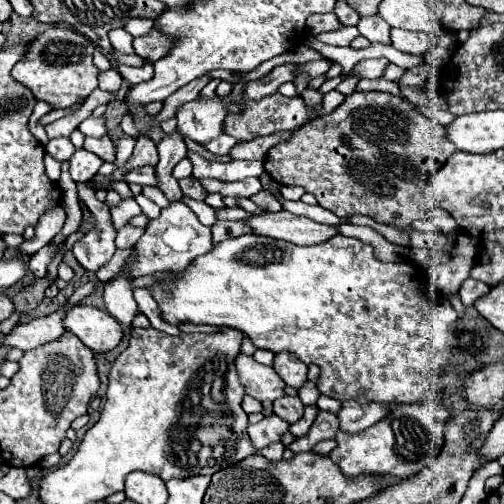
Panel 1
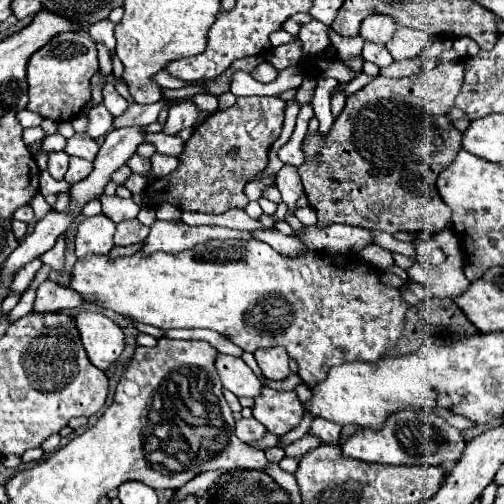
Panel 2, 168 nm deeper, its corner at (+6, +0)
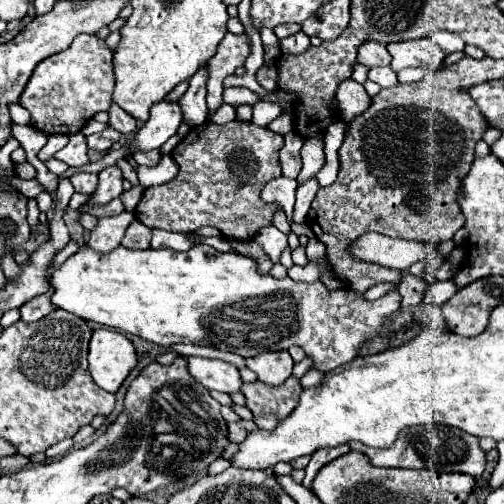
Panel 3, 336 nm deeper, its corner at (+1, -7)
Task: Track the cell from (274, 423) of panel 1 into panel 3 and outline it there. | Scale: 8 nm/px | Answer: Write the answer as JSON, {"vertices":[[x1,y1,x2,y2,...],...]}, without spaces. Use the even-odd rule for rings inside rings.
{"vertices":[[246,420,230,422,230,424,228,424,228,430,230,430,228,438,230,438,232,442,242,442,242,440,248,436,248,432,252,432,254,428,258,428,258,426,256,426,254,422,246,422]]}

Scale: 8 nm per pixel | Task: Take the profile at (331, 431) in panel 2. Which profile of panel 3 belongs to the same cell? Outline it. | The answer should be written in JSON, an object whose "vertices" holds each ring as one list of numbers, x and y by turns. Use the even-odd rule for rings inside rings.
{"vertices":[[342,444,342,446,338,446,338,448,320,448,318,452,314,452,310,464,306,466,306,478,304,478,302,484,304,484,306,488,310,488,310,486,312,486,312,478,316,476,316,472,318,472,324,464,332,462,334,458,338,458,338,456,342,456,342,454,346,454,346,452,350,452,350,446,348,446,348,444]]}

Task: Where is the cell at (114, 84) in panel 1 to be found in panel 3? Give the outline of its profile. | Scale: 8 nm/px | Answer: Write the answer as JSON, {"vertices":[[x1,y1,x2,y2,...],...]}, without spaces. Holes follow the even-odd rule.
{"vertices":[[112,102,108,114,110,114,108,124,110,124,112,128,116,128,118,132,122,132,122,134,134,134,134,132,136,132,138,122,134,120,134,116,130,116,130,114,124,112,122,108,118,108,118,104]]}

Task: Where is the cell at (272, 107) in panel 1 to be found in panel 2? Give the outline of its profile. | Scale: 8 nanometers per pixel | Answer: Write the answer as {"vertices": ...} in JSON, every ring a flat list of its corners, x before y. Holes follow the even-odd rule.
{"vertices":[[239,97,233,107,209,115,201,125,195,127,193,135,185,143,179,155,179,167,171,175,155,179,145,187,147,207,153,209,159,203,171,203,181,211,199,211,215,215,225,213,227,209,233,207,245,209,249,199,243,193,243,189,251,179,255,179,267,167,267,151,281,133,283,115,285,115,285,101,281,101,279,97]]}

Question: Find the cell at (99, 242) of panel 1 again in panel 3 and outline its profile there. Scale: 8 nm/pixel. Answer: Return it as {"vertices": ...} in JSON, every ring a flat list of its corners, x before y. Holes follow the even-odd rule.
{"vertices":[[122,212,120,216,112,216,112,218,100,218,98,226,90,232,88,248,102,252,102,254,112,252,114,248,120,246,120,240,122,240,128,224,134,220,136,220,136,216,132,212]]}

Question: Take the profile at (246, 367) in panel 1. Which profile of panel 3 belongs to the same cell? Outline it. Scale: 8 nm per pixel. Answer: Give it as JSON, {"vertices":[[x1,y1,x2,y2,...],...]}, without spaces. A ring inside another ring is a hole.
{"vertices":[[188,358,190,374,210,390,220,390,226,394,234,394,242,390,242,378,236,366,224,360,208,360,208,358]]}

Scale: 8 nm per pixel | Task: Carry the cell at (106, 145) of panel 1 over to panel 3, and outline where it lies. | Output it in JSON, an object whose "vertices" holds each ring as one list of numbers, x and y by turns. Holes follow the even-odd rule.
{"vertices":[[82,132,72,134,72,136,70,136,70,142,68,142,58,154,54,154,54,158,66,162,66,164,72,166,72,168,82,168,82,166,90,164,84,134,82,134]]}

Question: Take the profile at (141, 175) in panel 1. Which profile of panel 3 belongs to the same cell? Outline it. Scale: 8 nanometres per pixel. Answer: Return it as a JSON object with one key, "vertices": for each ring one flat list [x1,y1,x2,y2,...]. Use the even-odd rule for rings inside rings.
{"vertices":[[156,148,156,150,150,150,150,152,136,152,132,158,136,160,136,164,140,164,140,166,156,166,158,164,158,160,160,160,160,150]]}

